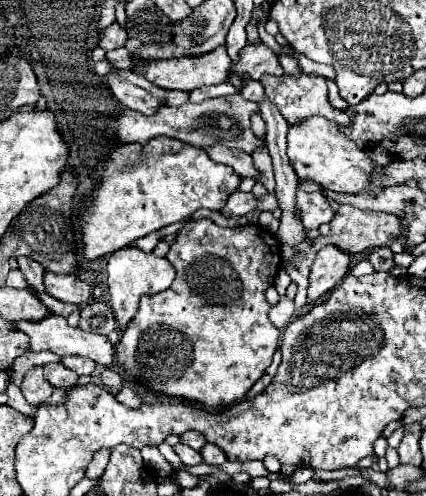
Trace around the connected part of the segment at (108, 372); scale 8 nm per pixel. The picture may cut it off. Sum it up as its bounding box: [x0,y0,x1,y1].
[101,369,123,389]

